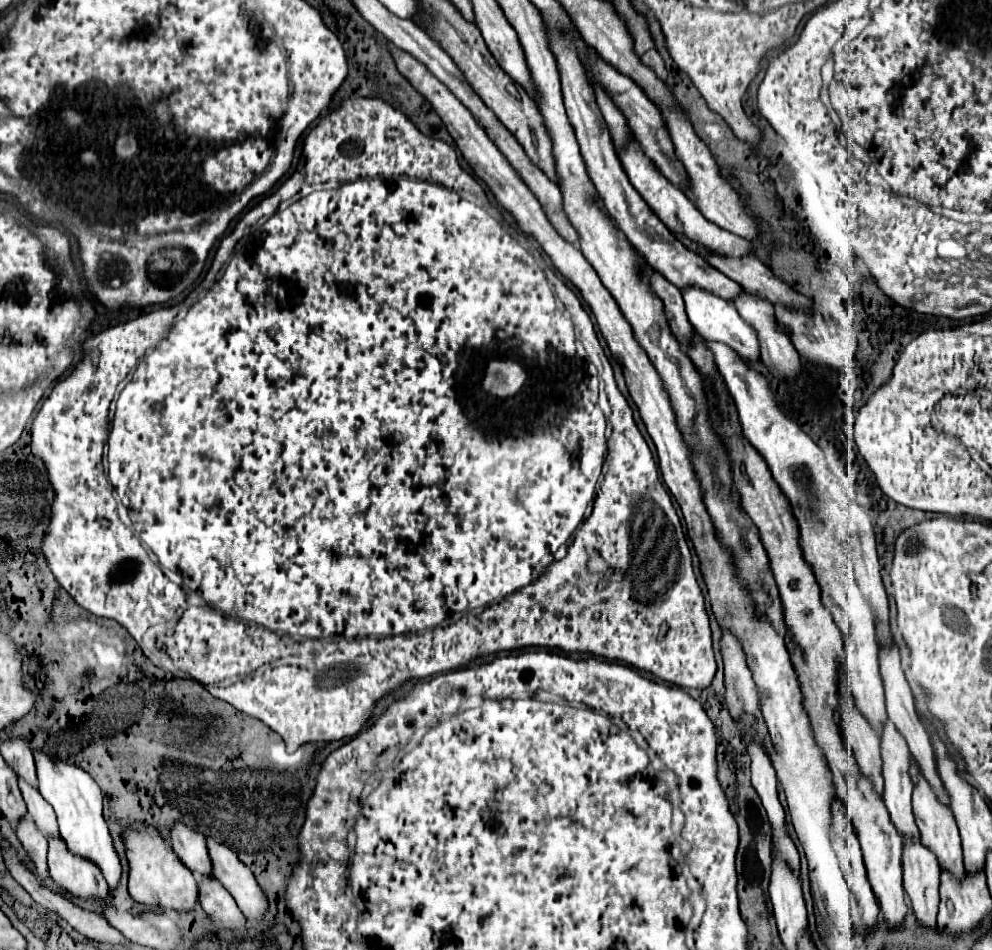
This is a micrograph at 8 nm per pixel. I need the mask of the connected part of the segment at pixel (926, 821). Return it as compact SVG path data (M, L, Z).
M919 770L919 784L915 784L913 788L913 812L915 812L915 824L919 824L923 844L937 854L941 868L947 868L955 876L963 876L963 852L955 818L949 808L943 808L943 804L935 800L935 792L931 792L931 784L923 780L921 770Z

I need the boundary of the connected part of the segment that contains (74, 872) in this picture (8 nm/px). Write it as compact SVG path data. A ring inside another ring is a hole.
M61 836L49 838L49 874L51 878L71 894L79 898L99 900L103 902L109 894L107 882L103 874L91 860L83 860L83 856L75 856L67 844L63 844Z

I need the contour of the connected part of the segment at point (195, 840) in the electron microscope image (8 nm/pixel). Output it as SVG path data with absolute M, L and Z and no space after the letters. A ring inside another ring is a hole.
M175 824L175 832L171 832L171 846L181 862L197 876L211 874L211 860L205 844L205 836L195 832L195 828L183 828L183 824Z

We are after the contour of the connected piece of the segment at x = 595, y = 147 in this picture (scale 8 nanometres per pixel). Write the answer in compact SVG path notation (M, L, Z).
M549 32L549 44L551 50L557 58L559 72L561 72L561 90L563 90L563 100L565 100L565 110L569 124L575 130L581 156L585 160L587 174L591 176L591 182L595 184L595 190L599 190L599 198L603 200L603 206L607 208L607 214L615 218L619 228L625 232L627 240L631 240L633 248L651 264L657 272L661 272L671 284L677 288L683 288L683 284L699 284L699 288L707 288L707 292L715 292L715 296L723 296L723 300L731 302L731 296L739 292L739 284L721 274L717 268L711 268L703 256L695 256L689 248L679 244L675 236L665 228L665 224L651 212L647 202L639 196L639 192L631 186L617 154L611 144L611 134L607 130L607 124L603 122L603 116L595 104L593 90L585 78L585 72L579 64L579 58L575 54L573 42L569 38L561 38L553 32Z

